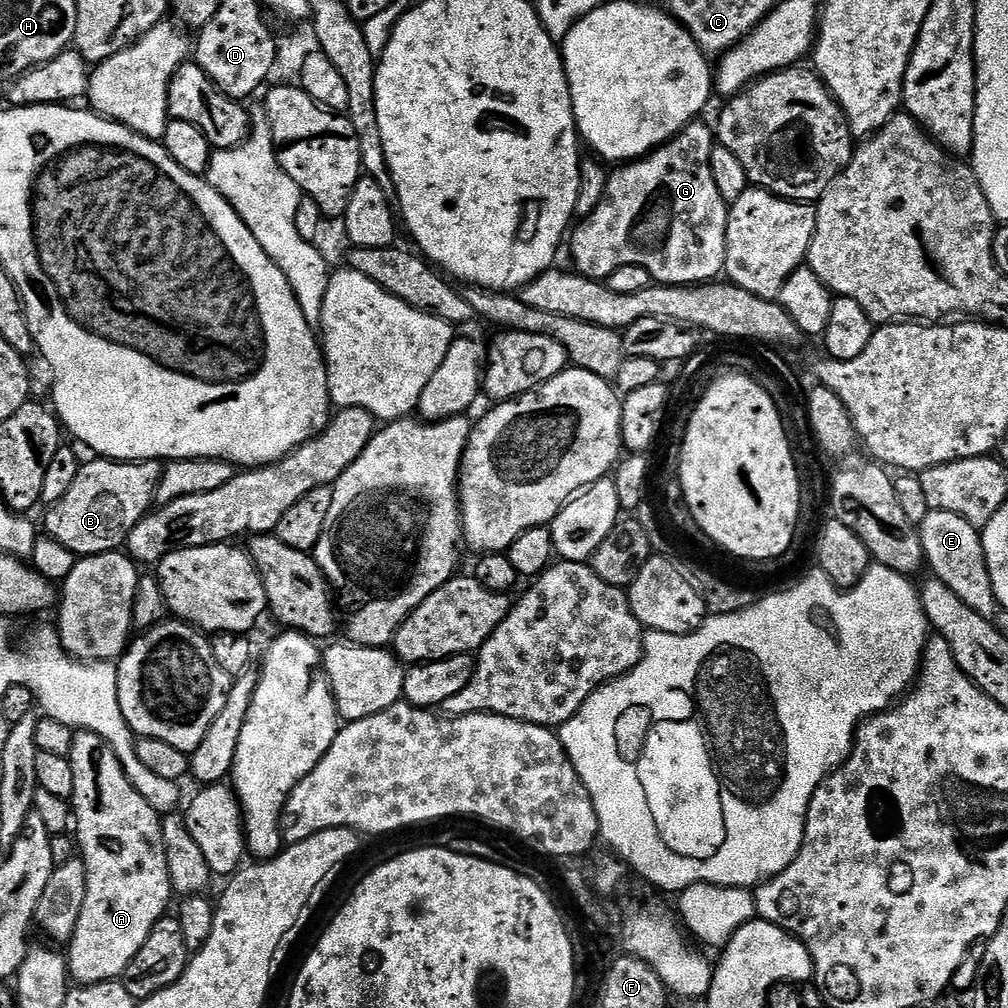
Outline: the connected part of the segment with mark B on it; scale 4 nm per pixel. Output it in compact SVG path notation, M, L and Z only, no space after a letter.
M92 458L92 461L81 463L78 470L78 478L74 478L74 483L70 485L70 490L66 494L66 498L62 498L57 504L51 505L47 509L48 512L44 516L44 528L43 531L50 538L54 538L58 542L62 542L62 546L66 546L66 550L70 550L77 558L85 556L100 555L103 552L115 552L123 549L128 542L128 535L130 530L134 530L134 526L138 526L138 522L143 516L148 515L153 511L154 501L156 498L156 487L160 481L160 473L162 471L161 465L156 462L121 462L119 460L110 460L107 458Z

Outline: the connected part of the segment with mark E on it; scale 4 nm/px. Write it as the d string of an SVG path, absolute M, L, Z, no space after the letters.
M929 511L918 526L920 541L924 547L924 558L927 567L932 567L931 575L937 580L946 582L970 610L992 618L998 612L994 586L990 582L990 570L986 566L984 541L981 533L966 521L952 512Z

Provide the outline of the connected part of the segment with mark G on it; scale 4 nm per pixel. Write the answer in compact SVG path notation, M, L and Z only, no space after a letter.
M700 123L688 124L661 148L653 148L647 156L625 163L609 175L604 199L594 214L575 225L576 233L574 228L570 236L579 275L604 282L622 266L642 266L655 283L699 286L723 273L730 204L718 194L708 168L713 129Z

